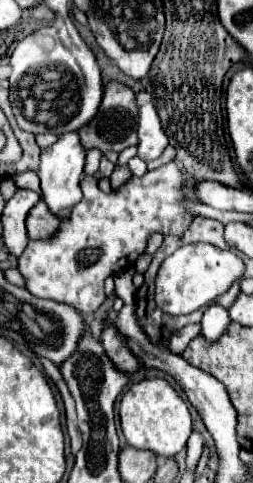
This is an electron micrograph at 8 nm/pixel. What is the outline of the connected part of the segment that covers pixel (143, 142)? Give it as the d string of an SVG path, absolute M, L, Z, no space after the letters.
M145 103L139 107L139 127L137 127L137 135L139 135L139 157L143 161L151 161L157 159L163 149L167 147L167 135L159 123L159 115L153 107L153 103Z

